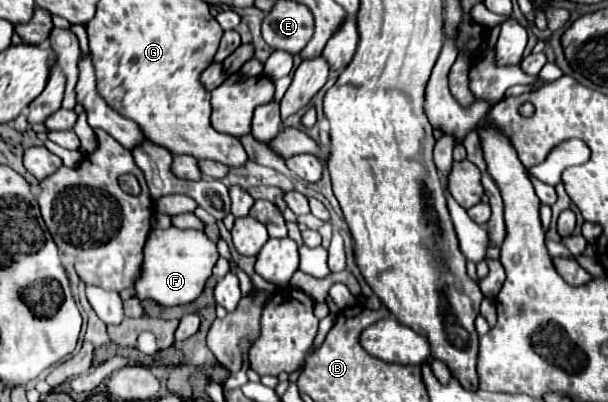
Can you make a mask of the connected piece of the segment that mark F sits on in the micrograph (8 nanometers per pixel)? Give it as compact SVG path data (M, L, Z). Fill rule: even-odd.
M153 229L149 233L145 245L145 261L143 275L135 283L135 291L139 299L153 299L161 305L185 305L195 301L203 289L205 281L211 277L211 269L217 263L219 253L215 243L203 233L195 229Z

